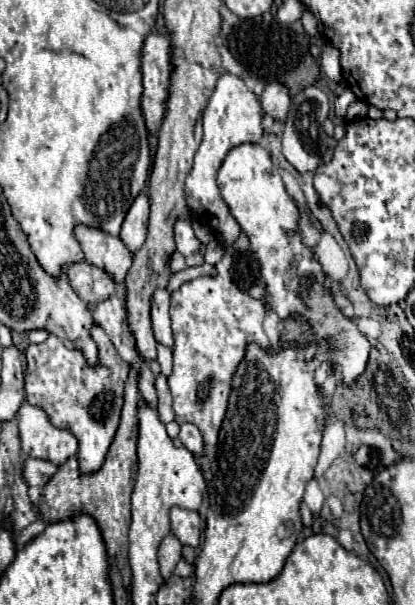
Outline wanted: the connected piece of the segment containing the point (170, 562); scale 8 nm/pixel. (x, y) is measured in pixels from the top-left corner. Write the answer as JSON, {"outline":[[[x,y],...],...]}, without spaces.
{"outline":[[[169,533],[159,545],[159,565],[161,565],[161,575],[165,581],[173,575],[173,569],[181,559],[181,547],[183,545],[177,541],[173,533]]]}

